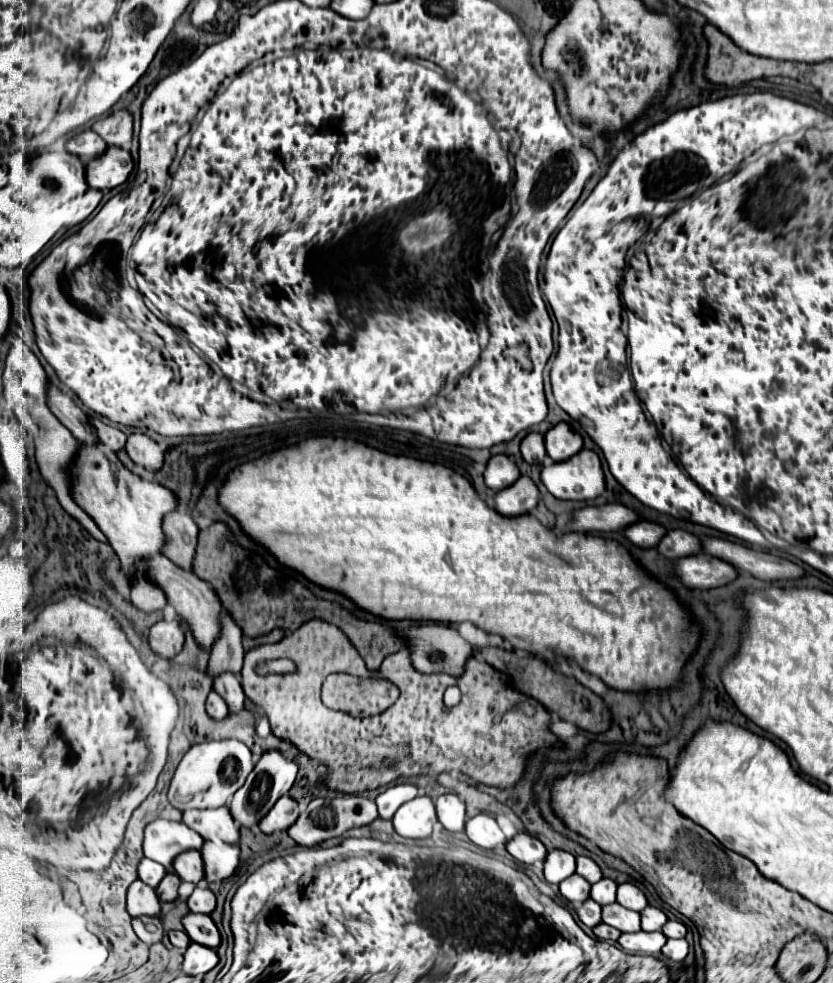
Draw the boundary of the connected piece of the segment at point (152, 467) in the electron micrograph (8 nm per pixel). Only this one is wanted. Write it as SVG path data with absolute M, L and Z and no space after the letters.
M145 433L129 435L129 439L127 439L127 455L133 459L133 463L141 465L143 469L151 471L153 475L157 475L163 469L163 463L165 463L161 447Z

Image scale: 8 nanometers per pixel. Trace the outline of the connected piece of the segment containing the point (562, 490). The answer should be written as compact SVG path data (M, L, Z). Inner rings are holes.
M587 449L567 461L545 467L541 481L553 497L569 501L589 501L605 491L601 461L597 453Z

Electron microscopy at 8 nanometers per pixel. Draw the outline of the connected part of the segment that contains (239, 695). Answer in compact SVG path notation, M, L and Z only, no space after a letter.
M223 671L213 679L213 689L223 695L223 699L227 699L229 703L229 711L239 711L239 707L243 707L245 701L245 693L241 689L239 679L231 673L231 671Z

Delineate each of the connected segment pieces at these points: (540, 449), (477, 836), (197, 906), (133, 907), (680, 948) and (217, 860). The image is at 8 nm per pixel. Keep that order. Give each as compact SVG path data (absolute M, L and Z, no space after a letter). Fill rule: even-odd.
M529 433L521 441L521 455L527 463L541 463L545 459L545 445L541 433Z
M479 813L479 815L471 817L471 819L467 819L465 833L477 847L487 849L487 851L495 849L497 845L505 845L507 843L507 837L503 835L501 827L487 813Z
M195 887L191 897L187 899L191 913L205 913L209 915L215 909L215 895L205 887Z
M133 881L127 891L127 911L131 917L159 917L161 915L161 903L159 897L151 887L147 887L143 881Z
M667 939L667 943L663 945L661 951L671 961L683 961L687 951L689 951L689 945L685 939Z
M205 841L201 855L205 863L205 879L217 881L227 879L239 865L239 845L231 845L225 841Z

